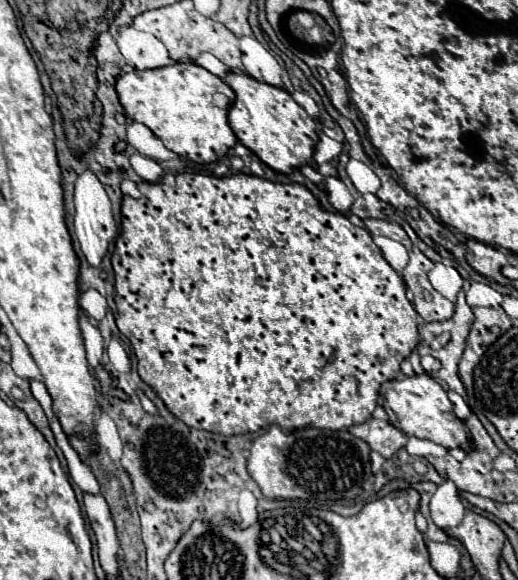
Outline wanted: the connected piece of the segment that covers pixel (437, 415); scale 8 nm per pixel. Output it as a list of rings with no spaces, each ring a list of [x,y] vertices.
[[[414,374],[400,380],[388,380],[380,388],[380,404],[388,412],[388,420],[408,436],[432,440],[446,450],[460,448],[468,442],[464,422],[454,414],[454,406],[446,396],[446,390],[430,374]]]

